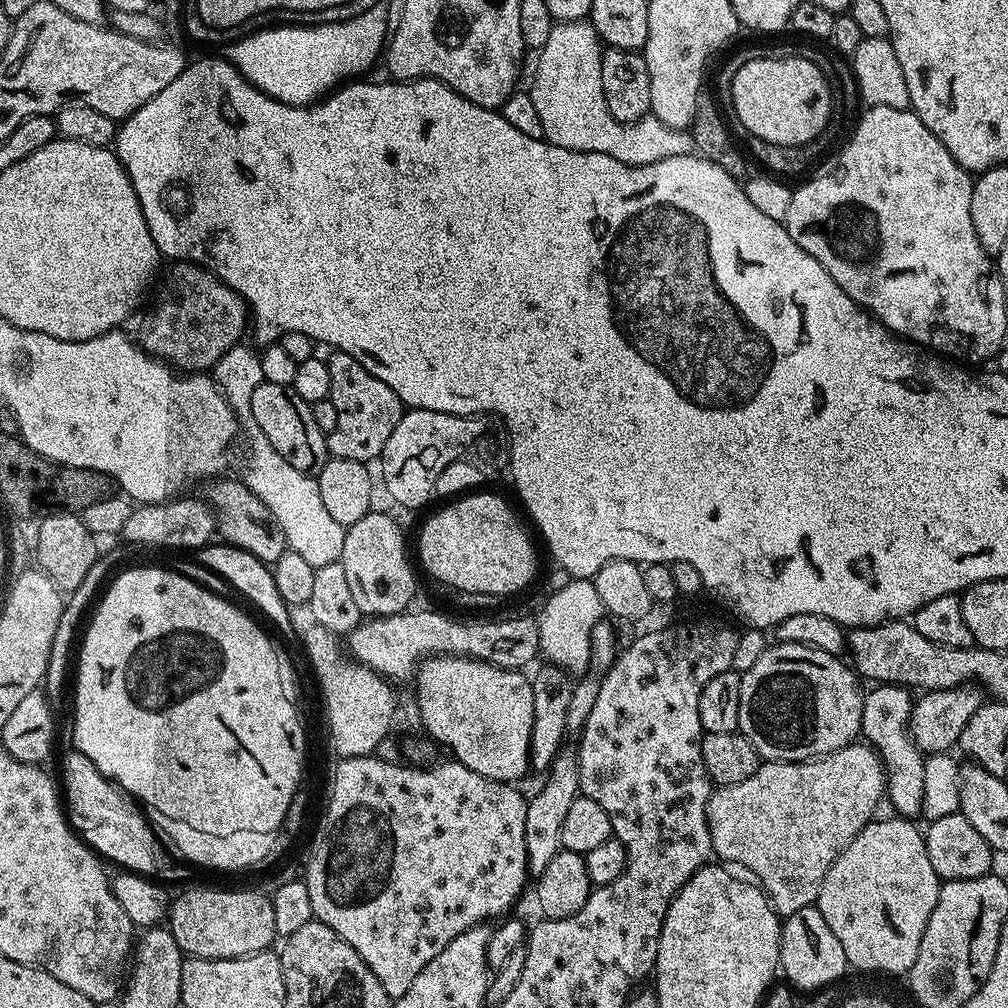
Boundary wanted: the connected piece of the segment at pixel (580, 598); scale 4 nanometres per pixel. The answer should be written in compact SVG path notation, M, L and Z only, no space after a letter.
M572 578L567 582L569 584L562 585L545 602L544 609L536 620L540 639L539 655L545 656L549 665L565 669L572 674L580 674L587 669L591 658L591 630L596 623L605 619L606 613L591 579Z

